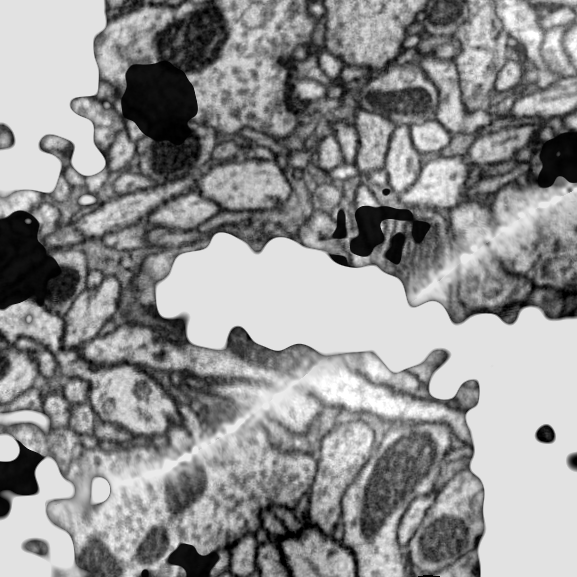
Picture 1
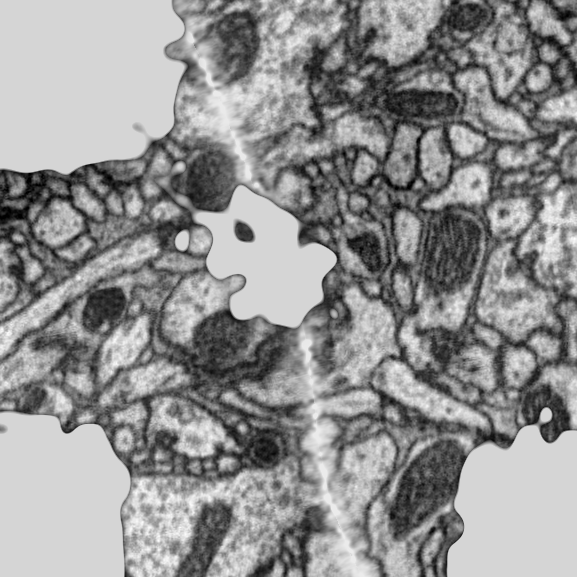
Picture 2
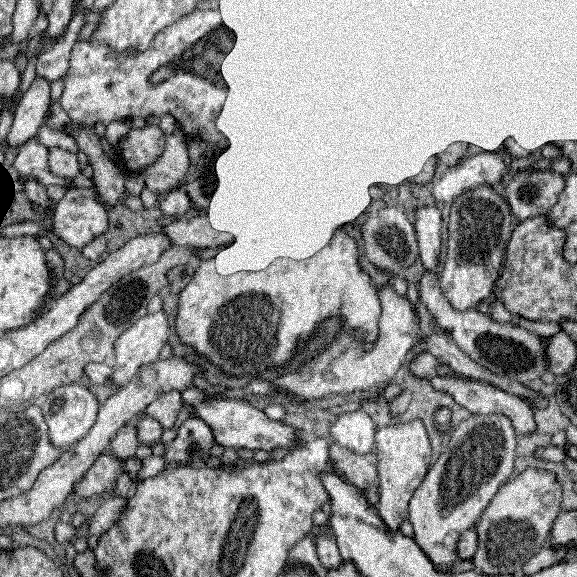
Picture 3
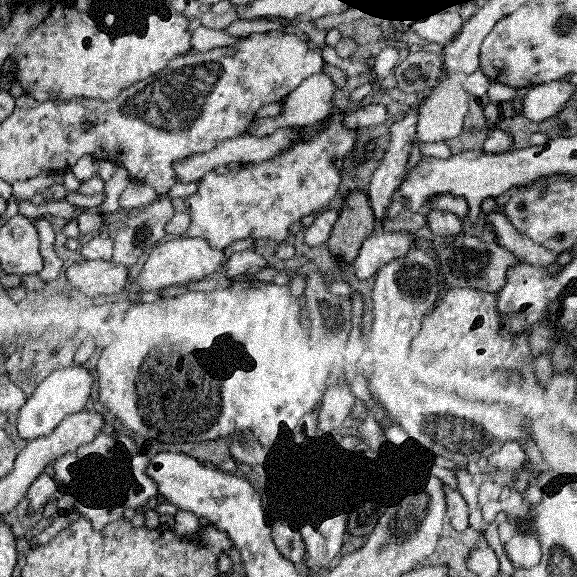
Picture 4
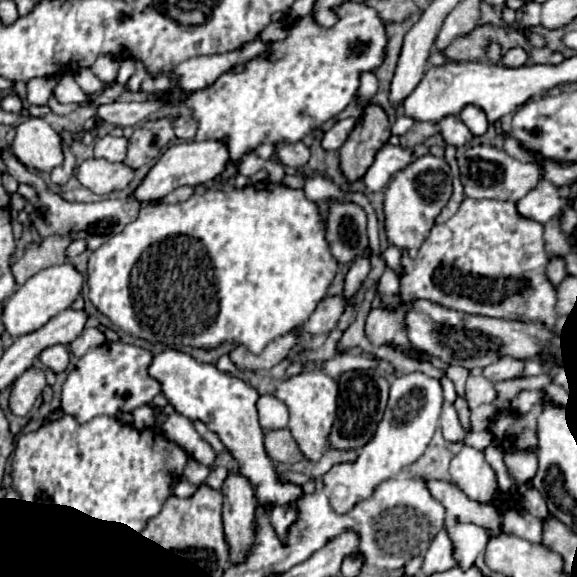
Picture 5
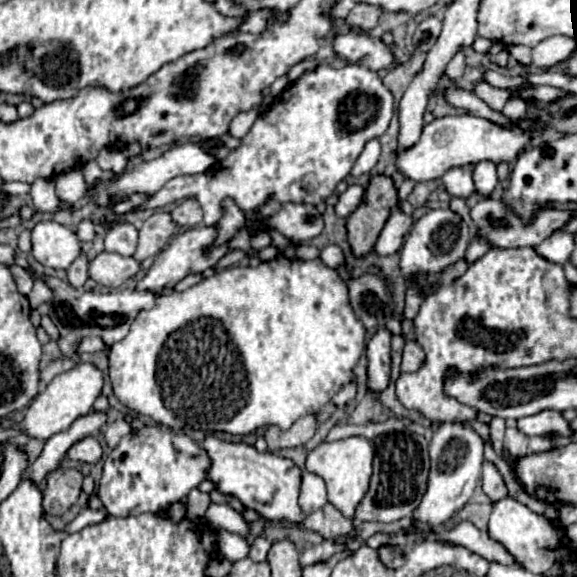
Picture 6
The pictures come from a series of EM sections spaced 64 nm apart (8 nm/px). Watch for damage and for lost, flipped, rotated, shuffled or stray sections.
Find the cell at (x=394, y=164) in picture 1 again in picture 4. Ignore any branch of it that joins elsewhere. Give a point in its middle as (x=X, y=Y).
(x=390, y=174)

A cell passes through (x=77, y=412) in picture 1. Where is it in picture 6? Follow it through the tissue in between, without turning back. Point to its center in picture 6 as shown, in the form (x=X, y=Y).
(x=89, y=450)

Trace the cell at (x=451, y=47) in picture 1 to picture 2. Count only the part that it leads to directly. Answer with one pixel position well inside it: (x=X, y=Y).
(x=463, y=57)

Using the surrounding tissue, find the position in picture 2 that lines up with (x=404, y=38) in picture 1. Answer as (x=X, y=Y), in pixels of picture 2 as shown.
(x=435, y=43)

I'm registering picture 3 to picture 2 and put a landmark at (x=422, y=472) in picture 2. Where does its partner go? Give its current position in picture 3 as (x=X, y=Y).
(x=459, y=460)

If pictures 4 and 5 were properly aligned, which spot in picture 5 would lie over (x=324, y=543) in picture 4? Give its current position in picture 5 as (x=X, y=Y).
(x=315, y=445)

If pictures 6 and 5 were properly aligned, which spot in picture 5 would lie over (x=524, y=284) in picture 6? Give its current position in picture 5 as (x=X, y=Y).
(x=505, y=236)

